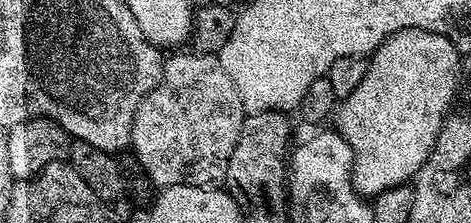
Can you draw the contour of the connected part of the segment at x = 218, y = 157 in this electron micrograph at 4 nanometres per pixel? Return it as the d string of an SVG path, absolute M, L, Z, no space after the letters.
M176 52L164 59L164 71L160 82L138 104L132 125L131 153L141 161L149 180L157 187L165 186L207 186L223 183L234 144L242 132L246 111L234 88L234 80L226 76L219 57L211 54Z

